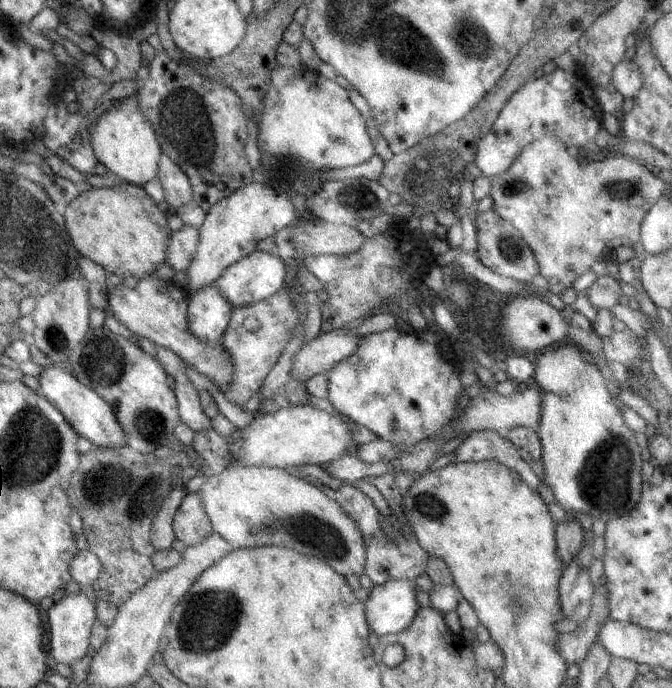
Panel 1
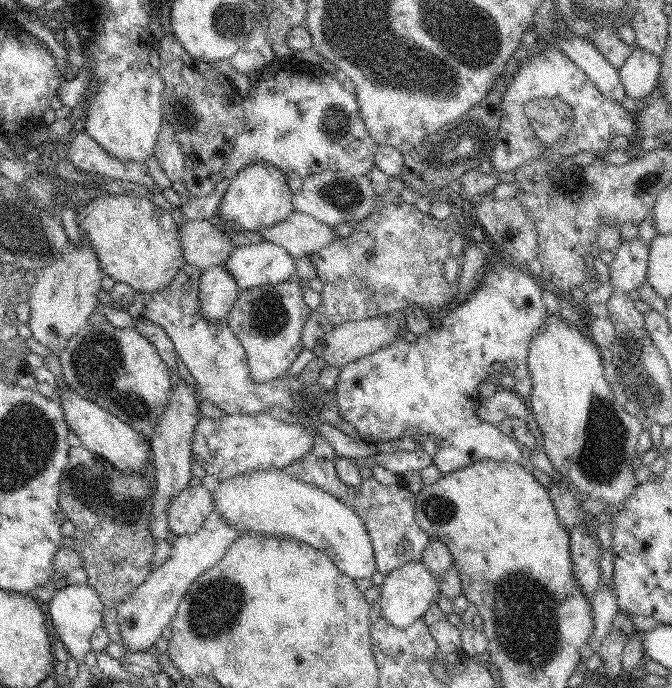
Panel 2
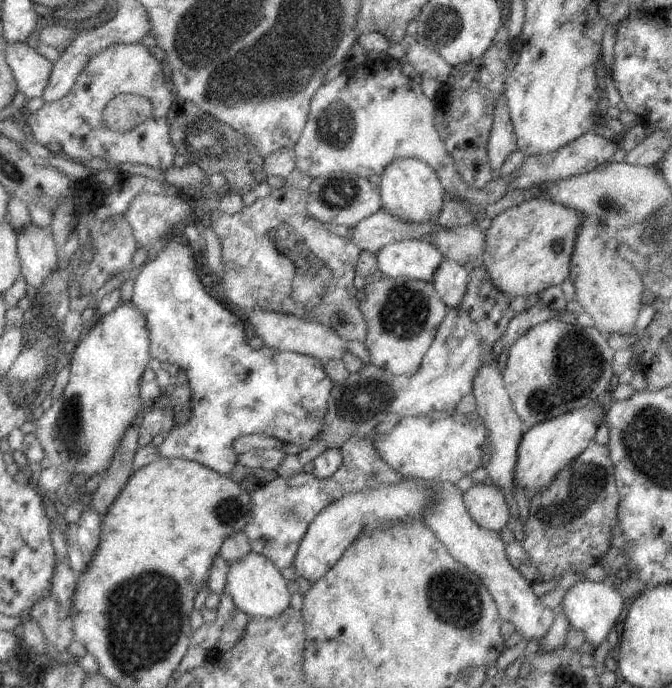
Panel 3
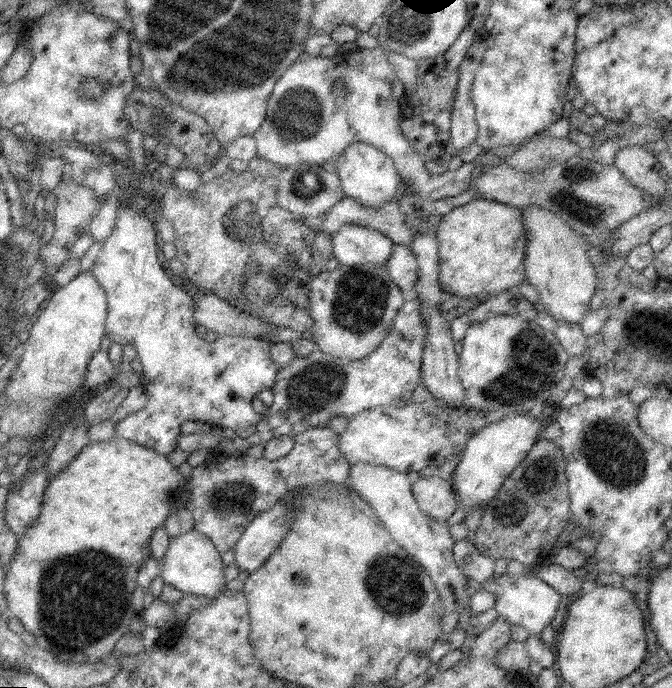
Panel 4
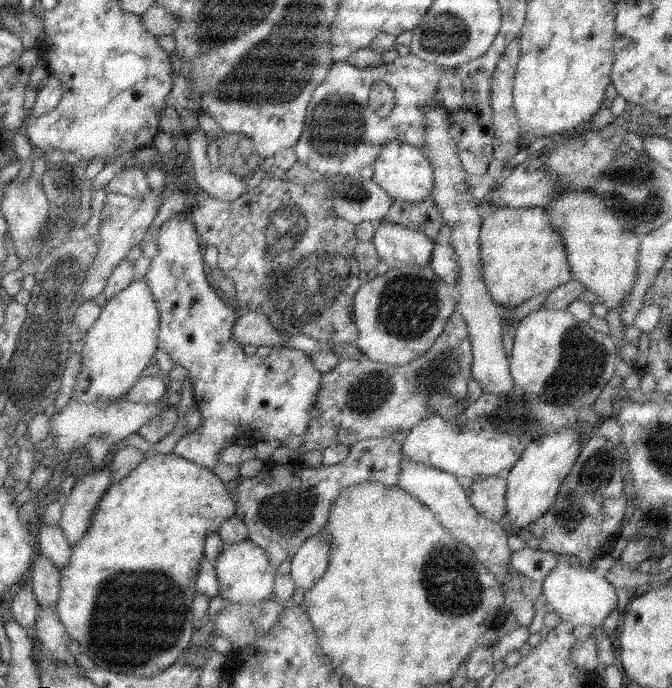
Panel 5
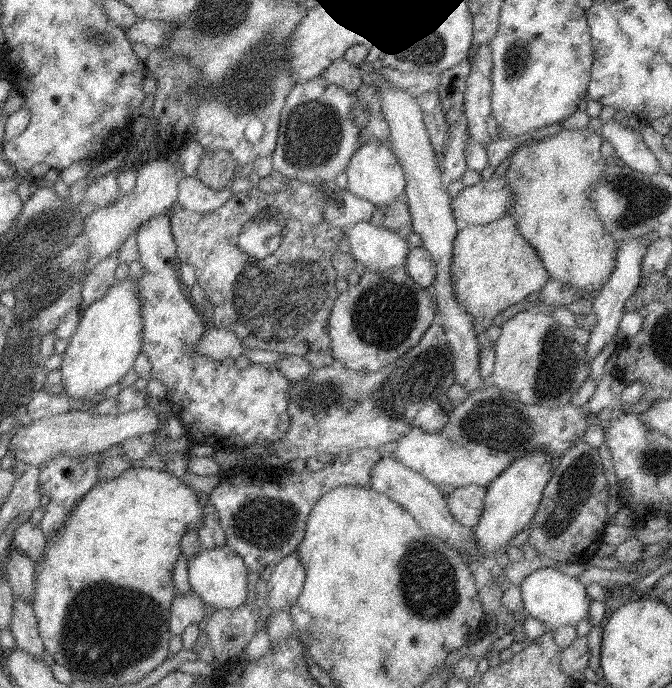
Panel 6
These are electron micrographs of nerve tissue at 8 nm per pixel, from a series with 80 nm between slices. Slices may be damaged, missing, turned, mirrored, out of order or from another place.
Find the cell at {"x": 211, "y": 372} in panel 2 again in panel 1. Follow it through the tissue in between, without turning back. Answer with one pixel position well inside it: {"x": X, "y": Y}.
{"x": 156, "y": 309}

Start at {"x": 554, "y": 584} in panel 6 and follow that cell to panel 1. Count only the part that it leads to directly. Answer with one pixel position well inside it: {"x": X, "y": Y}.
{"x": 71, "y": 619}

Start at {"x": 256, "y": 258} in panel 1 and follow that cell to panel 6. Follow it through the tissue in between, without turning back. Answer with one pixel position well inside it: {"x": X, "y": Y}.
{"x": 377, "y": 249}

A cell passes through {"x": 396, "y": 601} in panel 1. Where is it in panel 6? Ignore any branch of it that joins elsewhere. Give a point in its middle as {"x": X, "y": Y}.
{"x": 219, "y": 578}

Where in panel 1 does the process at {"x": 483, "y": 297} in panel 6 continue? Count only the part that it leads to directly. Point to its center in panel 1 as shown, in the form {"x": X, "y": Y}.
{"x": 120, "y": 226}

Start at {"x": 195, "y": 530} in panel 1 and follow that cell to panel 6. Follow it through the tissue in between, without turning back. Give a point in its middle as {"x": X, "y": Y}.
{"x": 466, "y": 504}

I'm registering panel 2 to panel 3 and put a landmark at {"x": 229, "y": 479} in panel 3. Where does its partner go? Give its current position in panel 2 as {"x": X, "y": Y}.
{"x": 442, "y": 479}

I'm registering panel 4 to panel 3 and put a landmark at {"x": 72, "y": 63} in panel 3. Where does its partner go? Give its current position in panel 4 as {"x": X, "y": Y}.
{"x": 37, "y": 41}

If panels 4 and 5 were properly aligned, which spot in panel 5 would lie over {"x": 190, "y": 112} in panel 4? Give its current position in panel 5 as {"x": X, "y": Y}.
{"x": 228, "y": 127}

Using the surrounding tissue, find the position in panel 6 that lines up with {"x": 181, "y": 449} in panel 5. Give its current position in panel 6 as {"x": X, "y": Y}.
{"x": 159, "y": 463}

